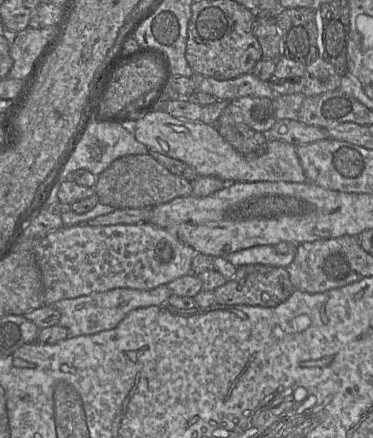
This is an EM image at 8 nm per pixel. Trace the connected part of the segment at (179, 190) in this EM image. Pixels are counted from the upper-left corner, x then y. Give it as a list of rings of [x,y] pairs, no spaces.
[[[128,155],[115,160],[97,177],[94,186],[100,203],[123,208],[153,208],[177,197],[189,196],[193,182],[171,173],[151,155]]]

